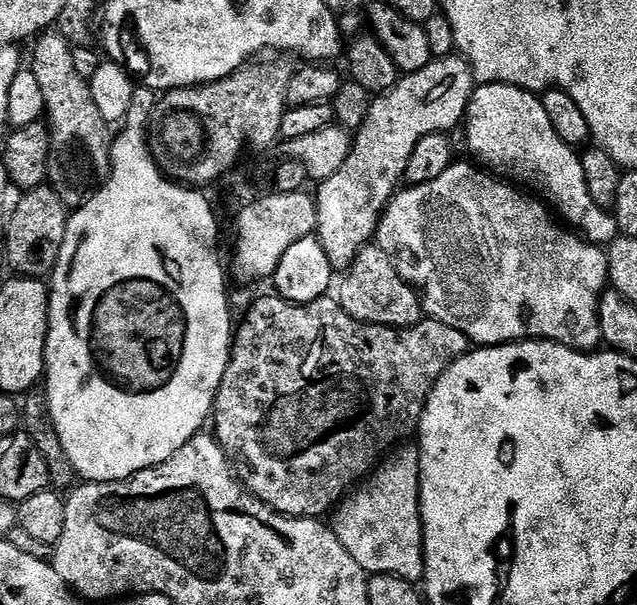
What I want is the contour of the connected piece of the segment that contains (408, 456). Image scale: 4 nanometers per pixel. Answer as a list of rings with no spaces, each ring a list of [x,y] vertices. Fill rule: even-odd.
[[[406,443],[395,448],[365,478],[364,483],[359,484],[333,510],[332,528],[334,534],[344,543],[344,551],[360,563],[367,574],[387,573],[393,577],[403,577],[411,583],[423,580],[426,572],[426,560],[422,557],[422,510],[418,508],[418,488],[420,487],[420,455],[413,444]]]

